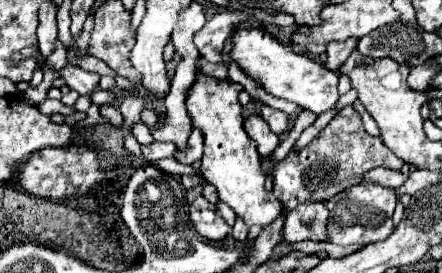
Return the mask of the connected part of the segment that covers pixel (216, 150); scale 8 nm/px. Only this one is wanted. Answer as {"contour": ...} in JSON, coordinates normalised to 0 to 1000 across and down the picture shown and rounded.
{"contour":[[[450,264],[441,308],[423,344],[423,403],[437,440],[437,462],[455,469],[464,498],[455,637],[464,645],[468,667],[477,667],[491,689],[495,733],[523,755],[527,777],[541,799],[550,799],[563,835],[568,828],[600,835],[640,784],[645,755],[618,718],[618,703],[604,703],[600,689],[600,630],[590,615],[590,571],[577,542],[577,520],[559,498],[550,469],[545,381],[536,366],[536,344],[545,330],[550,322],[541,308],[527,308],[518,293],[500,300]]]}

